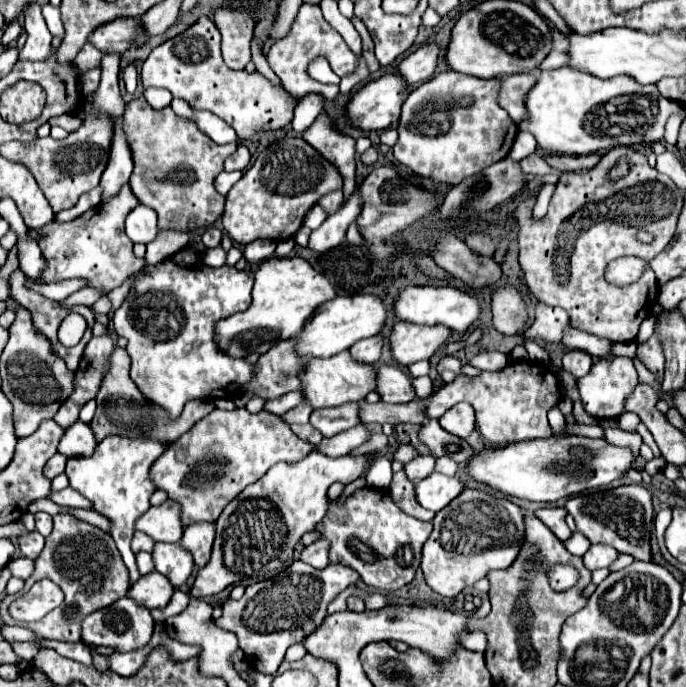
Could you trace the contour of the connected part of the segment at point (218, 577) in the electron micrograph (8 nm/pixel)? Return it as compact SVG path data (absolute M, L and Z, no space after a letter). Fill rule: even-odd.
M310 451L302 461L288 465L274 465L262 479L246 487L232 503L226 505L216 521L216 539L212 547L210 563L198 571L192 595L198 599L212 597L224 591L228 585L250 585L276 569L286 569L292 563L292 551L298 539L312 531L328 509L328 487L336 481L352 483L368 467L368 457L328 457L320 451ZM282 523L286 525L286 537L282 539Z

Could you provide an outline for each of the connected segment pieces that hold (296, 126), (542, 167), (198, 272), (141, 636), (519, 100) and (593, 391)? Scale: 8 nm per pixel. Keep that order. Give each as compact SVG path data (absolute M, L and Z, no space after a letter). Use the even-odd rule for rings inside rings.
M308 93L304 95L298 105L296 105L296 111L294 111L294 121L292 121L292 129L302 133L306 131L314 119L324 111L324 95L320 93Z
M532 153L526 159L522 159L520 165L522 165L522 171L528 173L528 175L546 175L546 173L552 173L550 165L538 153Z
M194 245L180 249L172 257L155 265L144 264L142 273L134 281L134 287L128 293L126 301L122 303L120 309L114 311L112 323L116 333L128 339L126 351L132 357L130 377L134 379L138 389L146 395L146 399L152 399L152 403L164 407L170 413L170 417L176 419L182 413L186 401L226 397L228 395L226 387L230 383L234 395L236 387L244 385L254 377L254 365L246 363L244 359L230 359L214 343L214 323L218 319L244 311L252 301L250 293L252 293L252 277L228 265L218 269L208 267L202 261L202 253Z
M122 597L114 605L106 609L98 609L92 615L88 615L82 623L82 641L84 643L96 643L96 645L108 645L114 647L118 653L134 651L144 647L154 631L154 621L152 615L146 607L136 605L130 597Z
M532 73L526 75L508 75L502 81L500 87L500 107L504 107L508 111L508 115L512 117L512 121L520 123L522 119L526 119L526 91L530 91L530 87L534 87L536 77Z
M627 357L602 358L592 365L590 373L578 379L578 391L584 409L596 419L616 419L624 413L624 399L638 385L638 375L632 359Z

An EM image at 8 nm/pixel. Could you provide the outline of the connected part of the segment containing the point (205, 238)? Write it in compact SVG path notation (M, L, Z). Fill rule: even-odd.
M209 228L206 233L202 235L202 243L206 247L218 247L220 245L220 237L222 237L222 232L217 228Z

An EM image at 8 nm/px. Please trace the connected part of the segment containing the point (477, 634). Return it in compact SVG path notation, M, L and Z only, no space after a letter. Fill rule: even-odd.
M474 631L474 633L470 633L468 637L464 637L464 647L468 649L468 651L480 651L480 653L484 653L486 651L486 635L484 635L484 631Z

